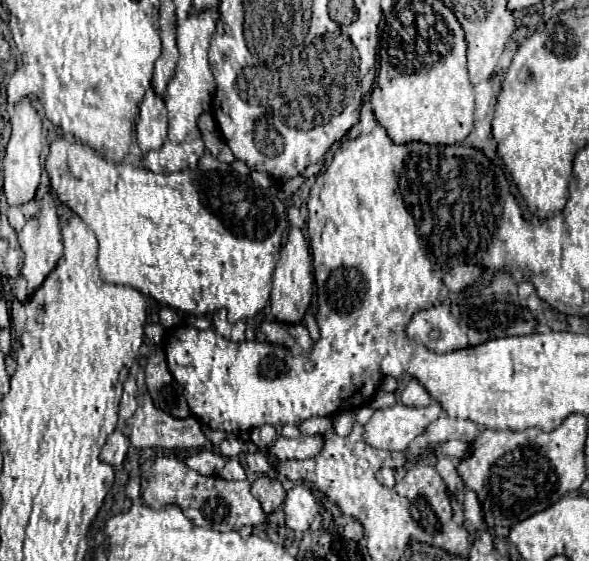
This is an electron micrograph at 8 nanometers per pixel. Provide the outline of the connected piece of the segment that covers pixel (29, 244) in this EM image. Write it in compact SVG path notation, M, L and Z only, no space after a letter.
M50 192L42 198L40 204L40 214L36 220L28 220L26 226L20 230L18 234L18 242L26 254L24 260L24 268L22 268L22 276L18 276L16 286L14 286L14 296L20 302L30 300L30 294L34 290L38 290L38 286L42 286L42 282L46 280L46 276L50 274L50 270L54 270L54 266L58 264L60 256L62 256L62 236L60 236L60 222L58 222L58 214L56 214L56 196Z

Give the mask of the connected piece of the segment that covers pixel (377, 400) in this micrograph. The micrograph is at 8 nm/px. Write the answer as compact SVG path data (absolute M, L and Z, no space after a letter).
M378 390L376 396L370 402L370 406L374 410L378 410L378 408L390 408L394 404L396 404L396 394L388 394L388 392L382 392L382 390Z

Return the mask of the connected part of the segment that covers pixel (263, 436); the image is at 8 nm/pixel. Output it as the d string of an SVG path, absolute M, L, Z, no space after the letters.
M266 424L266 426L254 428L250 432L250 438L258 446L260 452L266 452L266 446L270 446L270 442L274 442L274 438L276 438L276 430L274 430L274 426L268 426Z

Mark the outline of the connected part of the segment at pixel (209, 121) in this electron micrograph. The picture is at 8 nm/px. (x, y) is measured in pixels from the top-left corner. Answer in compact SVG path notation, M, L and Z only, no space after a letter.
M204 112L204 114L198 118L198 128L200 128L200 132L202 132L202 140L204 140L206 150L208 150L210 154L218 156L218 152L220 152L222 146L224 146L224 142L222 142L222 138L220 138L220 132L218 132L218 126L216 126L216 122L214 122L214 116Z

